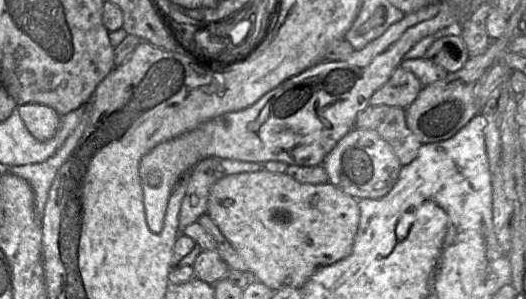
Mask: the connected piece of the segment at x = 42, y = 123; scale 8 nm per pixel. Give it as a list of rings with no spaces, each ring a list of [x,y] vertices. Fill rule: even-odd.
[[[23,104],[17,107],[28,131],[39,141],[47,141],[56,134],[61,116],[41,104]]]

